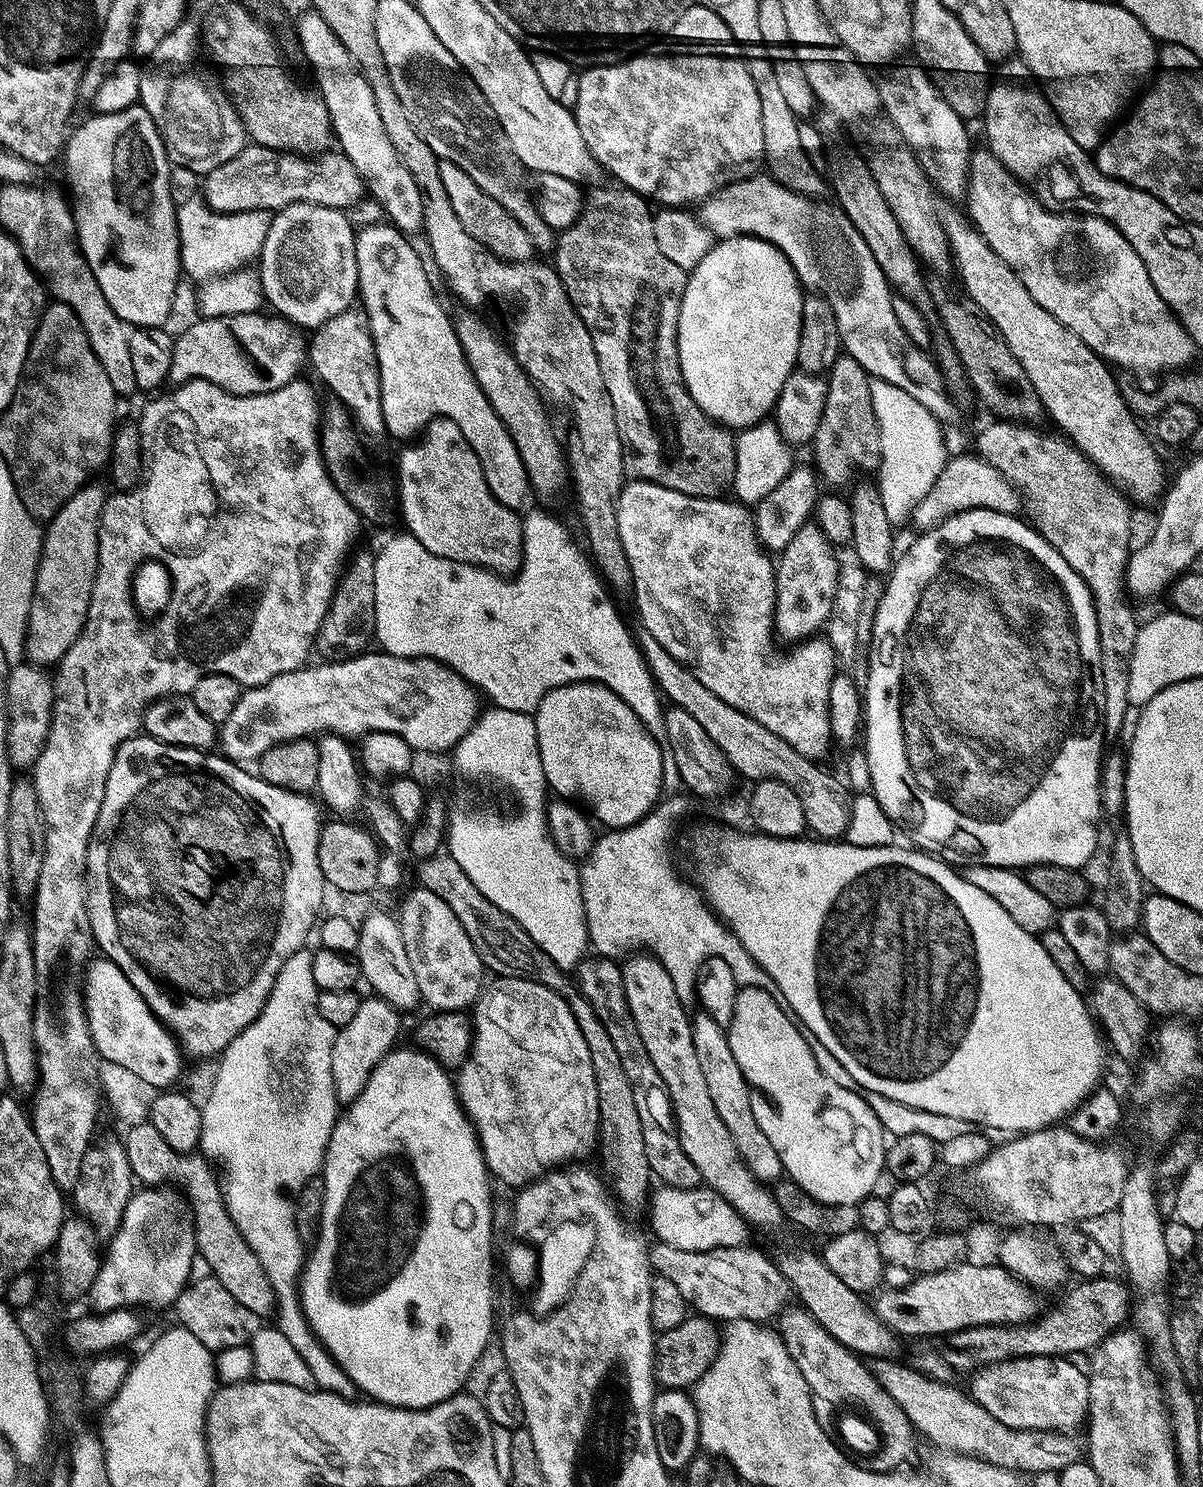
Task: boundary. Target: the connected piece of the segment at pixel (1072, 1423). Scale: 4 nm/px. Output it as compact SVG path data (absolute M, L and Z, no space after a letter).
M1022 1356L994 1362L972 1373L970 1396L1004 1426L1018 1431L1072 1434L1088 1415L1088 1372L1072 1362L1063 1356Z

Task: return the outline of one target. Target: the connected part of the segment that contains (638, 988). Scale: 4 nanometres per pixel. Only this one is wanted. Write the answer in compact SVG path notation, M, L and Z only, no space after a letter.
M651 954L629 956L632 957L622 964L626 1002L642 1046L665 1083L665 1090L672 1102L676 1134L686 1158L694 1162L701 1181L726 1198L726 1202L742 1217L745 1224L753 1229L783 1225L784 1212L778 1206L775 1195L744 1164L732 1135L727 1132L722 1118L718 1118L718 1110L714 1110L714 1102L710 1102L706 1078L702 1078L702 1066L694 1050L690 1012L678 998L678 990L674 990L674 982L670 982L666 966L662 966L662 962Z

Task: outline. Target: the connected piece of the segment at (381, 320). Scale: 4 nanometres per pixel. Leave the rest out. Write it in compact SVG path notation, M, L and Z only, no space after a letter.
M383 223L368 224L356 232L356 261L360 283L358 300L364 313L368 315L370 334L374 338L374 350L378 358L385 429L396 436L415 437L428 427L431 420L453 420L458 430L462 430L466 442L470 442L474 454L478 454L478 462L482 462L484 477L494 498L498 498L498 502L502 502L502 506L507 508L527 509L528 496L533 495L532 483L528 481L528 471L518 454L512 435L508 433L508 427L498 418L494 406L490 406L486 394L478 386L470 370L456 333L453 317L448 317L447 310L440 305L440 300L432 289L432 280L424 269L424 260L416 253L415 246L408 241L411 239L398 231L392 223Z

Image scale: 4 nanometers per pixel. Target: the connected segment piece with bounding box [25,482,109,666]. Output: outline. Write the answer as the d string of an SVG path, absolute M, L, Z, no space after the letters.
M97 482L84 484L47 521L40 541L40 561L36 567L36 585L32 595L32 606L28 615L28 635L25 637L25 655L33 665L55 666L70 650L70 646L84 629L88 607L92 597L92 583L96 581L98 546L100 545L100 511L108 501L109 493Z

